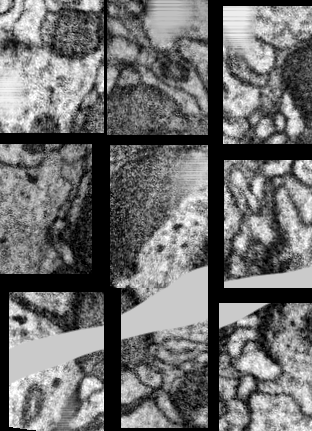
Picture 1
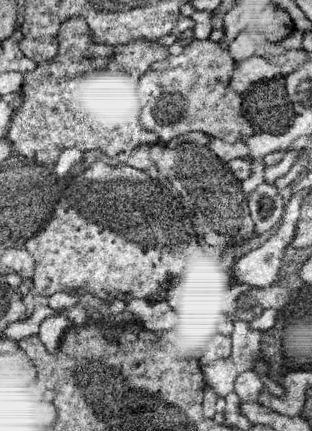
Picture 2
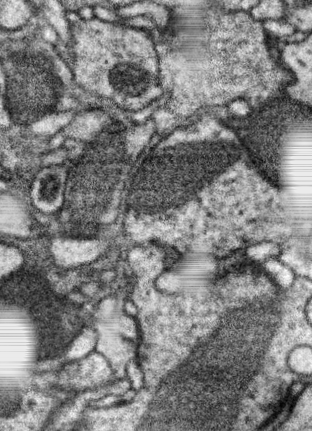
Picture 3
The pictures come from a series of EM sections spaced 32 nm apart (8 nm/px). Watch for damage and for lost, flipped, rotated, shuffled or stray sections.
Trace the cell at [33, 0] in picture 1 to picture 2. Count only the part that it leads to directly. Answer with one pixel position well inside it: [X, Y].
[256, 69]

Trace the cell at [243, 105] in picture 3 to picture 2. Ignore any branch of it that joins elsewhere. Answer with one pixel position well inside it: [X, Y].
[71, 156]

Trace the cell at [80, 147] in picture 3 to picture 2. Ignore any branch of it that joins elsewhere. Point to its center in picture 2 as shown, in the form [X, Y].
[242, 168]

